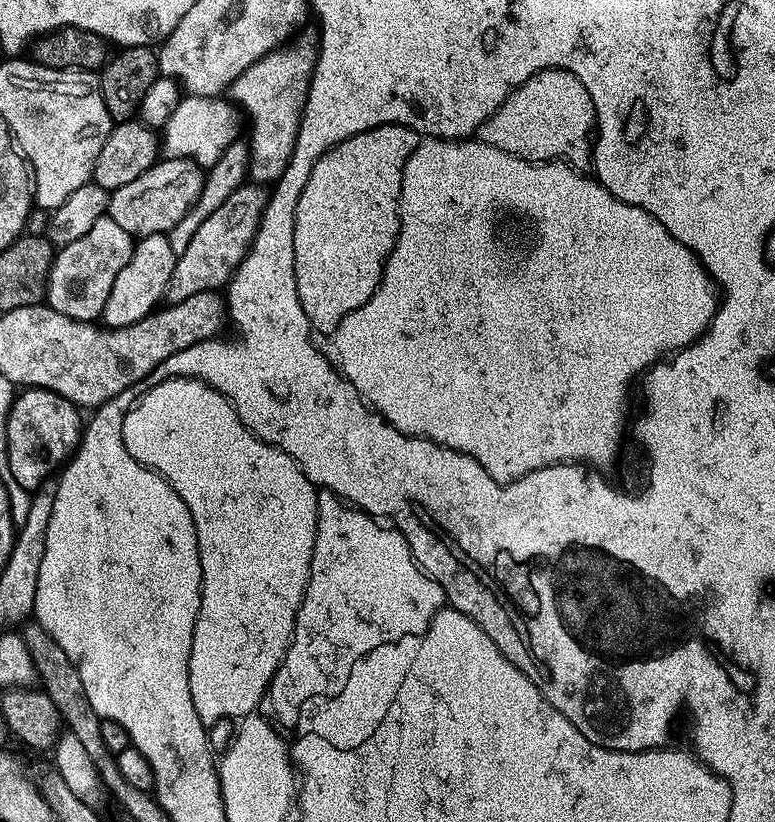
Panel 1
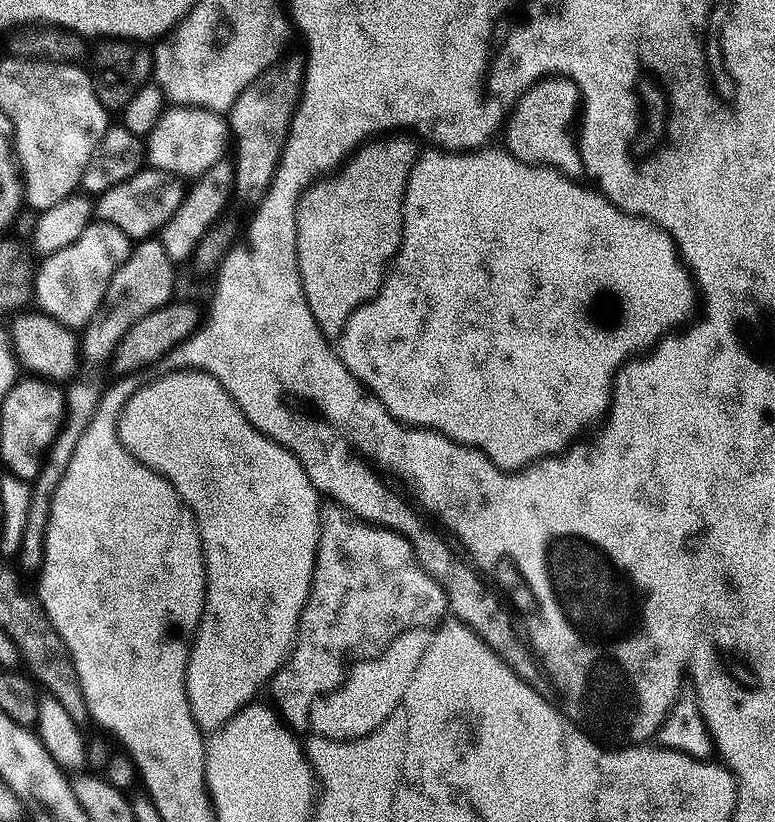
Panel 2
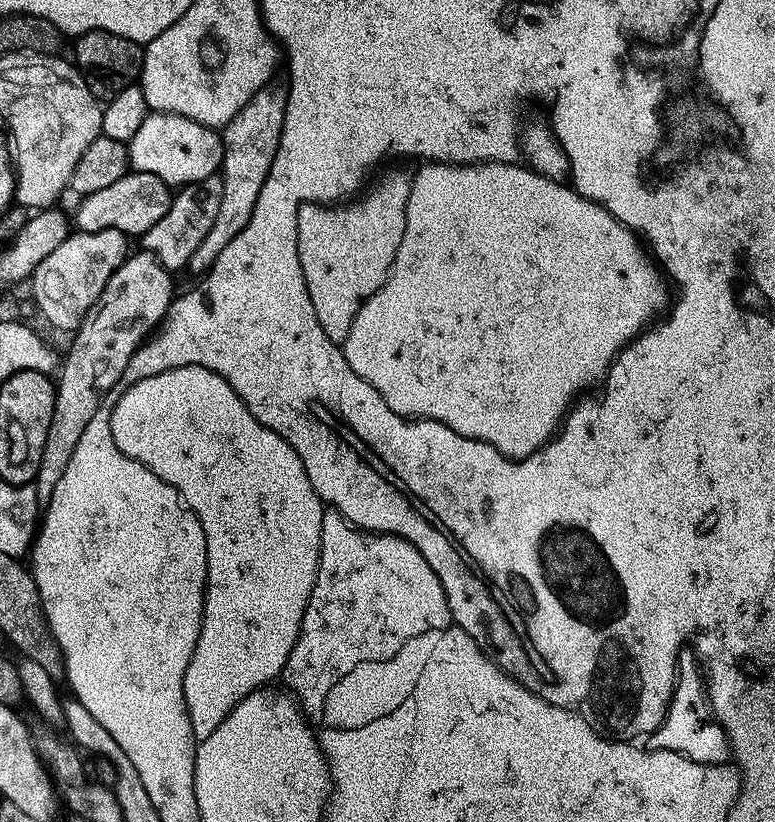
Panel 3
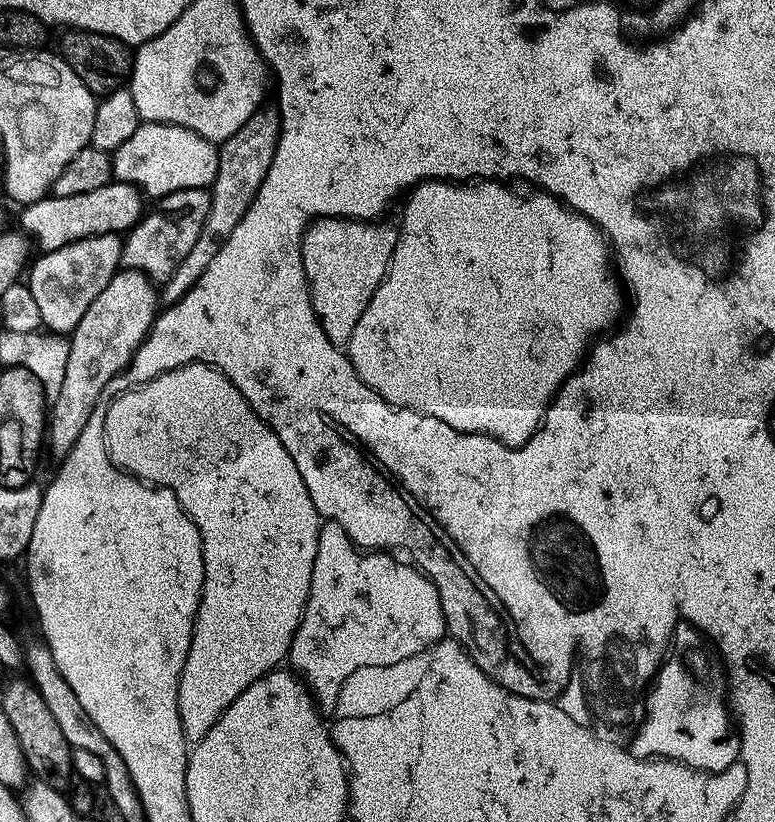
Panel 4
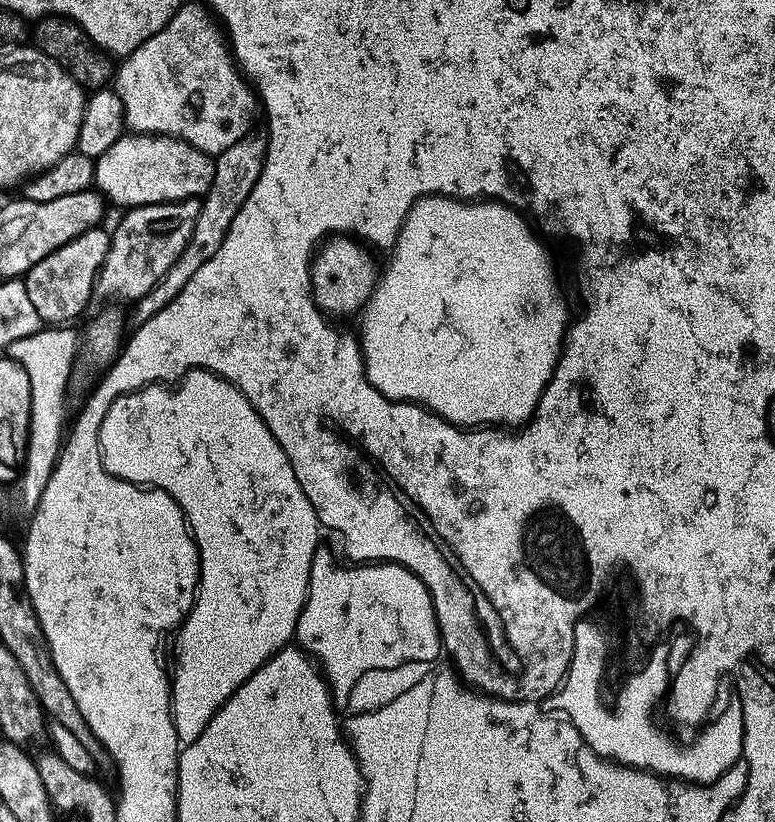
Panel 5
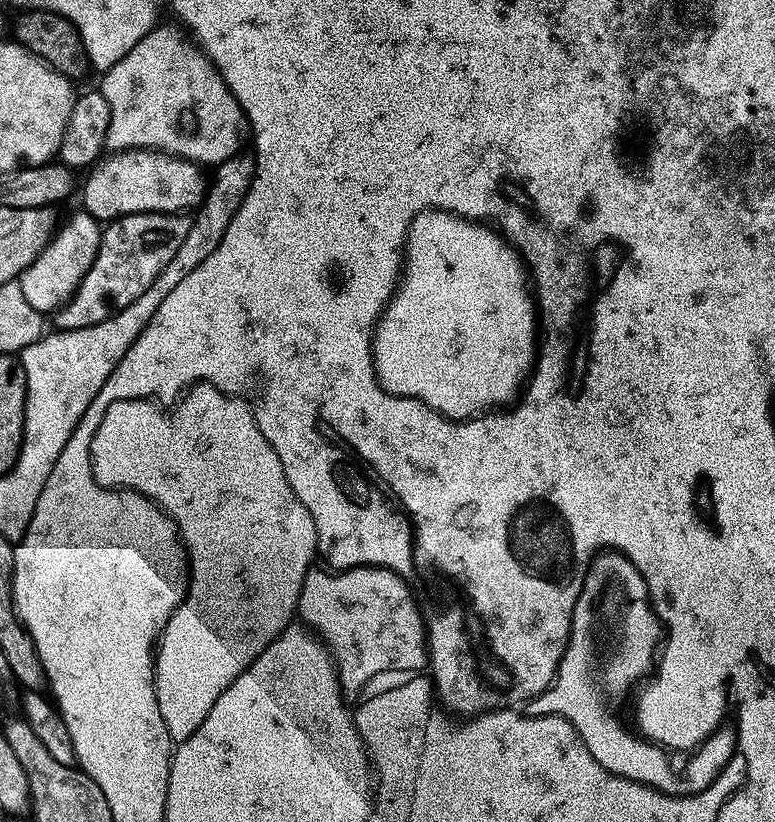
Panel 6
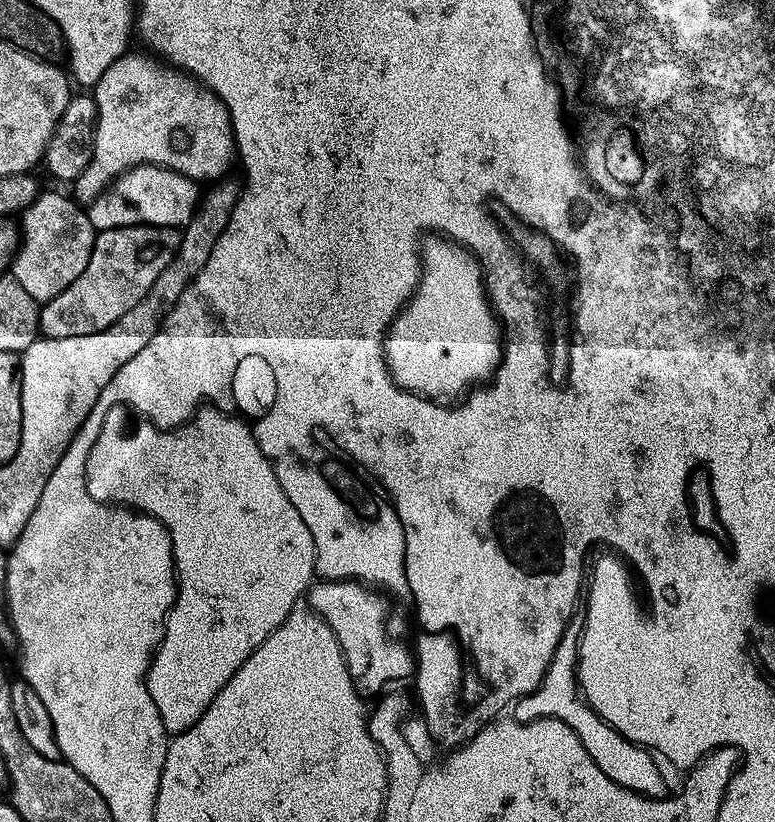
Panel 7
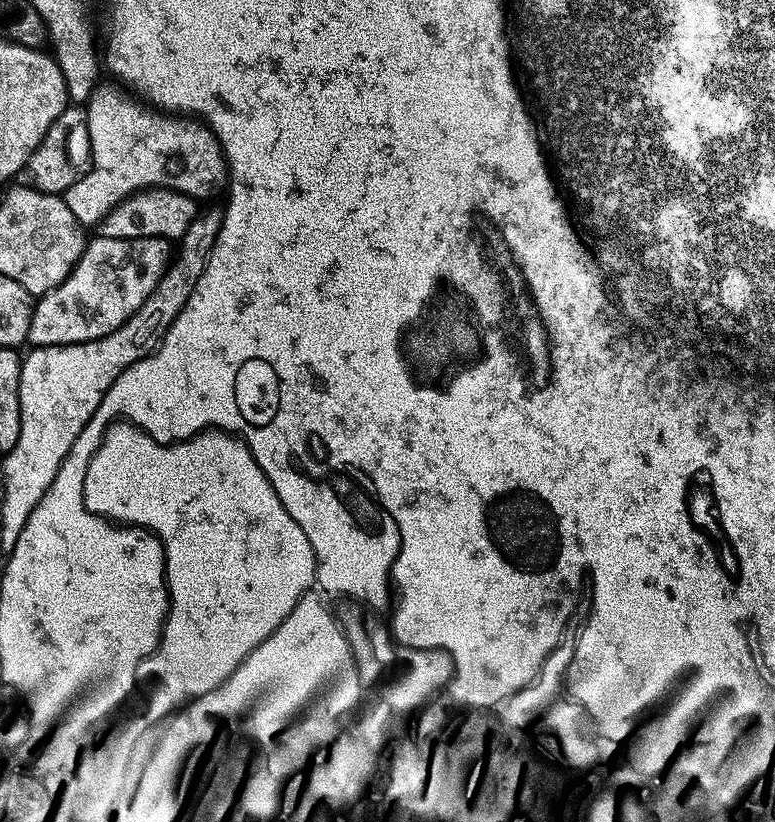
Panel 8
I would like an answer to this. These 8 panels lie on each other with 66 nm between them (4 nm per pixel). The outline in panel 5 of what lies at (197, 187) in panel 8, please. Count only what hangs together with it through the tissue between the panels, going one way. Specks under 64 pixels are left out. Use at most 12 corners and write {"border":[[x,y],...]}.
{"border":[[203,3],[114,72],[125,125],[215,158],[258,96]]}

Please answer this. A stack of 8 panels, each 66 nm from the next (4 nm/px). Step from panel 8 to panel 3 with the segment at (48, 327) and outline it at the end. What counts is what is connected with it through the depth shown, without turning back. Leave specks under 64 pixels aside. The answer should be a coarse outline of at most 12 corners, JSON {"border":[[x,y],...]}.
{"border":[[219,175],[185,184],[142,237],[169,270],[210,234],[223,196]]}

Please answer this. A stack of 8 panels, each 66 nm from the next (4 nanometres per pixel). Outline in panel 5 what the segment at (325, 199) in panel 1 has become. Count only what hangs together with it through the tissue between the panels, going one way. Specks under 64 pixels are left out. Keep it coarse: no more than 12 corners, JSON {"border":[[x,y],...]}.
{"border":[[331,237],[312,261],[324,315],[363,309],[378,279],[371,254]]}

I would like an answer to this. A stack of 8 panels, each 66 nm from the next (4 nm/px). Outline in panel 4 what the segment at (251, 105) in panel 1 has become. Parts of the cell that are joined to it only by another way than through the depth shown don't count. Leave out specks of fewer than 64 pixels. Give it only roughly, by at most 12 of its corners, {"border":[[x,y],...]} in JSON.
{"border":[[262,106],[219,145],[198,242],[162,284],[183,298],[234,234],[274,162],[280,113]]}

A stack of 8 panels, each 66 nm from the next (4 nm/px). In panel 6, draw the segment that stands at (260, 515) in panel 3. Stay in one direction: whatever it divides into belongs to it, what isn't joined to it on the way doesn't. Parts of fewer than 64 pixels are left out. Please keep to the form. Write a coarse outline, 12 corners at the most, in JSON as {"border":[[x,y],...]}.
{"border":[[105,405],[95,472],[178,522],[168,737],[293,623],[317,555],[251,405]]}

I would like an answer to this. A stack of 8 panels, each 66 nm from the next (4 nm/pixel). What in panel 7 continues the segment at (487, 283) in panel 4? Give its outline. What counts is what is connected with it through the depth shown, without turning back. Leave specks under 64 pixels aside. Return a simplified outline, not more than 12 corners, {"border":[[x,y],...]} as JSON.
{"border":[[463,243],[384,338],[399,387],[448,402],[502,360],[502,324]]}

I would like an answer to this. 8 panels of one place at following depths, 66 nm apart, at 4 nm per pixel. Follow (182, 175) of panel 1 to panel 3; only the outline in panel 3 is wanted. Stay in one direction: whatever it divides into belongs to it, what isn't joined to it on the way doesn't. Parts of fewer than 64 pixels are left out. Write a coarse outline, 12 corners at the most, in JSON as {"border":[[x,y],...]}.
{"border":[[129,170],[83,197],[81,232],[113,228],[140,238],[166,210],[173,189]]}

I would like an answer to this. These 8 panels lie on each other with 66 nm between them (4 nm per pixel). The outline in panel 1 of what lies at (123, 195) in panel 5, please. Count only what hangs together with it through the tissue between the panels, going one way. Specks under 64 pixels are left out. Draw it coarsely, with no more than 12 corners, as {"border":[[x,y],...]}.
{"border":[[185,95],[162,129],[163,155],[216,164],[237,143],[237,105]]}

